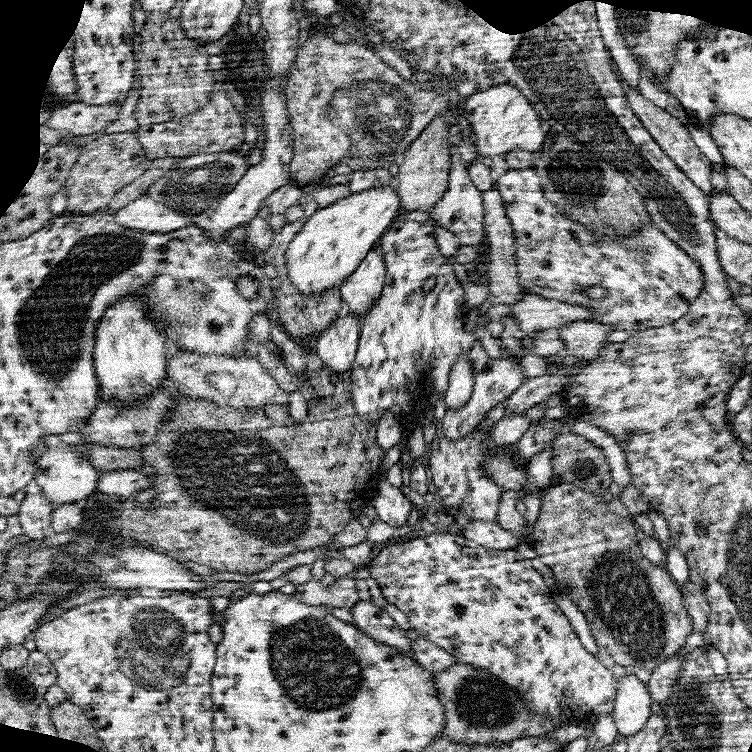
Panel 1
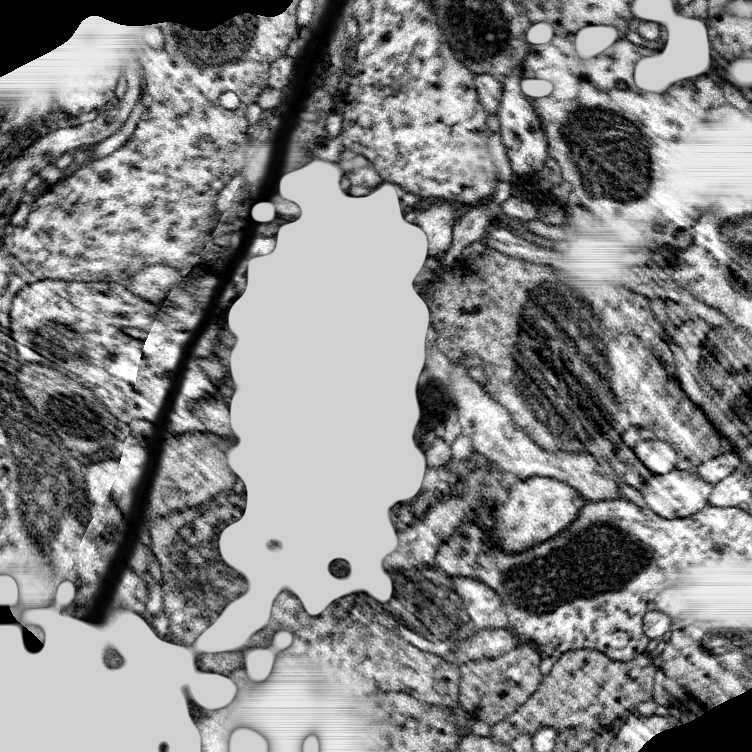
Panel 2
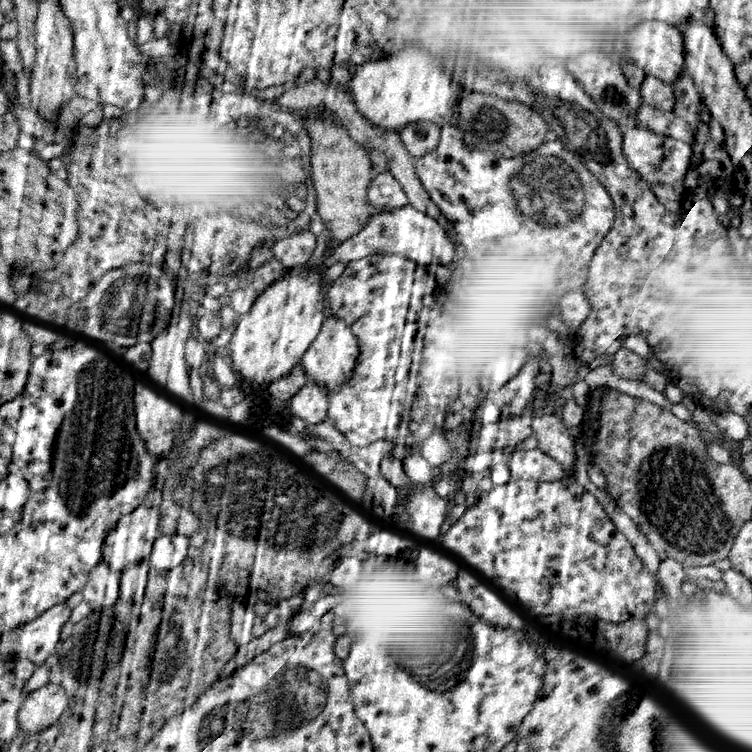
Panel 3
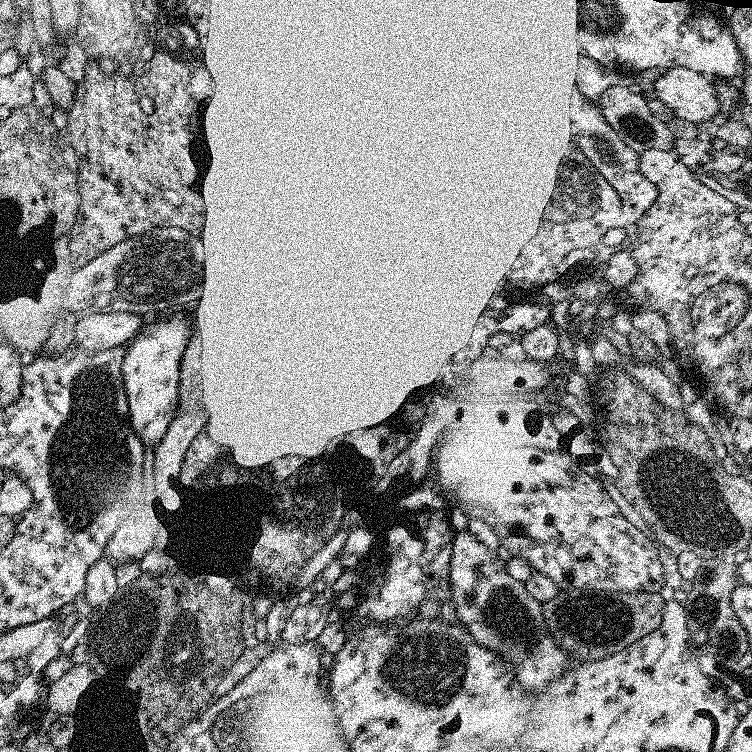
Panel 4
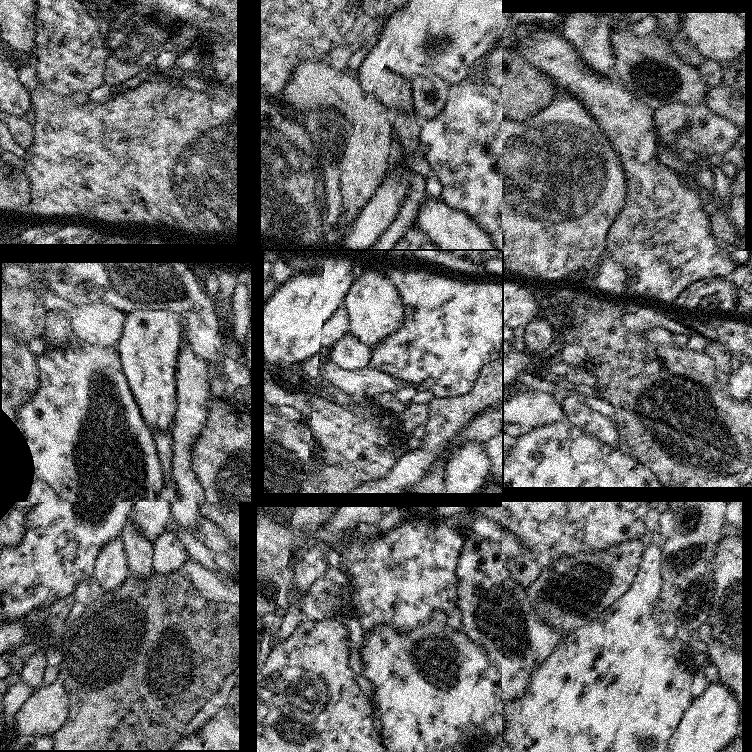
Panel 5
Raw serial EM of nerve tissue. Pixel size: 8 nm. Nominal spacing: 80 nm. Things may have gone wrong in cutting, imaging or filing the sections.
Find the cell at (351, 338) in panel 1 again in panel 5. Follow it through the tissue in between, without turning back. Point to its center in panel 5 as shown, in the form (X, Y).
(349, 353)

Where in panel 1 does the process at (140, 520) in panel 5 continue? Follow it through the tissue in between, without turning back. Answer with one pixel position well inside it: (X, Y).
(66, 477)

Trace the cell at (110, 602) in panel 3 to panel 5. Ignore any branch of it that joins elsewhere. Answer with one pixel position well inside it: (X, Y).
(113, 566)

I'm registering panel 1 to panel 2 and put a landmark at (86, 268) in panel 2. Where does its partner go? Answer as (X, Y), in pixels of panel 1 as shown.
(660, 341)

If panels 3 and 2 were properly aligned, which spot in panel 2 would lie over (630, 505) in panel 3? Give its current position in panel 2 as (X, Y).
(327, 91)

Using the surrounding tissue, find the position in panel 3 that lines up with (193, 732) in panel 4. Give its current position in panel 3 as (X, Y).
(177, 737)

